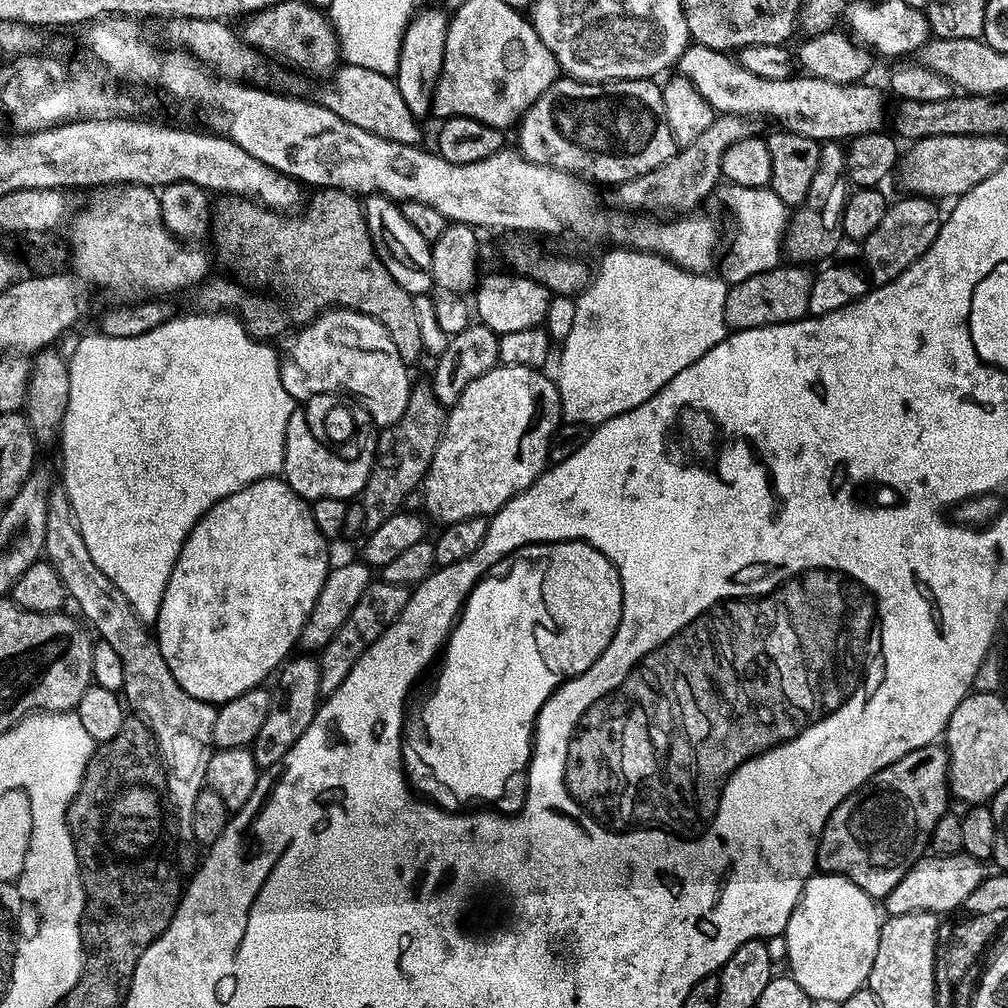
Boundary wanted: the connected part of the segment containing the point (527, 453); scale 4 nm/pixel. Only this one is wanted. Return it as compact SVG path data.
M506 364L484 372L474 378L466 390L462 390L447 413L434 458L422 481L424 504L428 507L429 517L432 515L440 520L441 525L475 516L491 517L519 492L526 491L545 471L549 463L548 444L562 423L562 413L556 381L551 375L544 374L534 368Z

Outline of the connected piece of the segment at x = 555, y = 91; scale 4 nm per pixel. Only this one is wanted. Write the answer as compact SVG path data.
M557 78L519 121L520 155L530 162L619 186L666 162L678 149L666 126L661 85L648 78L585 82Z

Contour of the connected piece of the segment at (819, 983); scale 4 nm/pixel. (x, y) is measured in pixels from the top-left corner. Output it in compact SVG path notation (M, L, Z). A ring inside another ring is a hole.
M812 875L802 894L796 897L794 910L788 913L788 925L782 930L782 941L788 947L787 971L814 1002L839 1002L850 998L850 994L867 985L868 975L874 966L874 954L878 954L881 923L882 912L877 901L865 894L857 884L850 882L845 876Z

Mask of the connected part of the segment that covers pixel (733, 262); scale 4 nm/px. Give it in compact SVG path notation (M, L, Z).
M728 184L725 189L724 204L732 215L732 224L736 229L732 232L732 245L724 256L722 276L729 285L734 285L781 263L784 229L788 227L790 208L780 201L771 187L751 188Z

